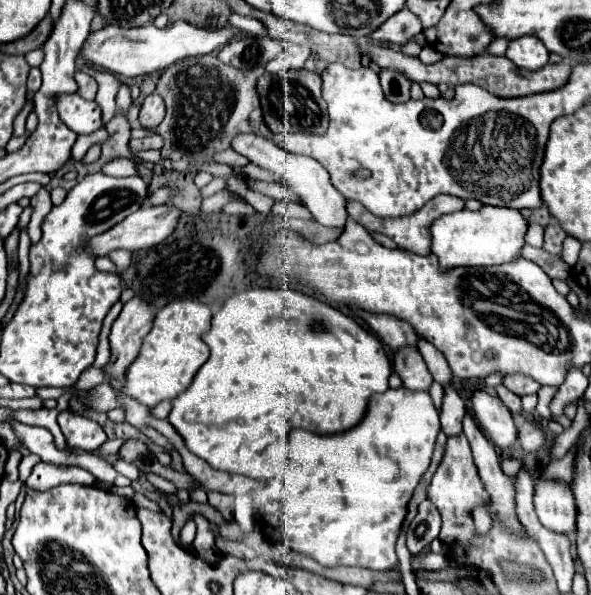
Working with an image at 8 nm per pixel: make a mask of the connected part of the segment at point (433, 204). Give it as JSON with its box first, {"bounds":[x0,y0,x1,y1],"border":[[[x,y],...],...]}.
{"bounds":[348,195,464,255],"border":[[[436,195],[436,199],[430,199],[420,211],[414,211],[414,215],[404,215],[404,217],[396,217],[396,219],[378,219],[368,209],[364,209],[360,203],[348,201],[348,215],[352,219],[356,219],[360,225],[364,225],[372,233],[374,231],[384,233],[400,249],[412,251],[412,253],[418,253],[418,255],[428,255],[430,253],[430,241],[432,241],[430,225],[432,225],[432,221],[438,219],[440,215],[444,215],[444,213],[454,213],[454,211],[460,211],[460,209],[464,209],[464,201],[460,197],[454,197],[454,195]]]}

